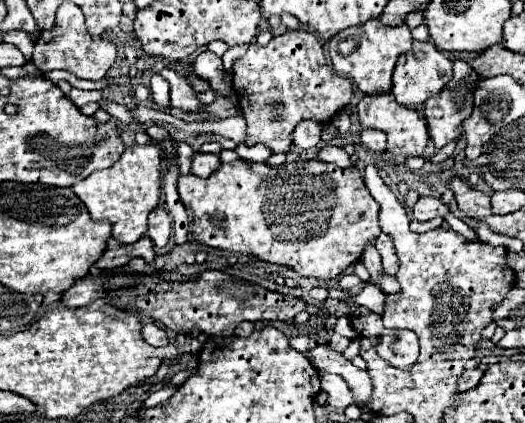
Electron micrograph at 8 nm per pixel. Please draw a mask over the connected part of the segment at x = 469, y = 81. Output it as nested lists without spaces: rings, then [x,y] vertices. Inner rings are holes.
[[[455,60],[453,62],[453,78],[445,84],[439,96],[433,96],[425,102],[425,120],[427,120],[427,130],[437,148],[443,148],[447,142],[461,138],[463,128],[461,122],[471,114],[473,110],[473,92],[477,88],[479,76],[477,72],[465,62],[465,60]]]

